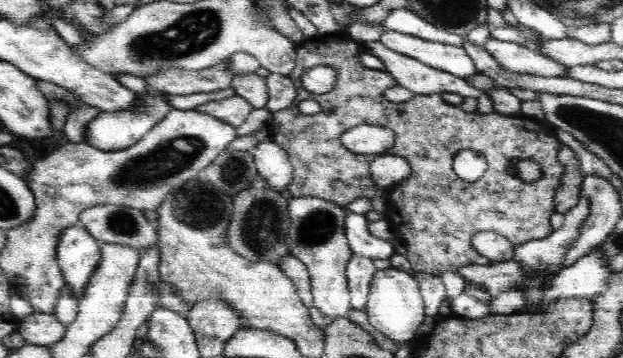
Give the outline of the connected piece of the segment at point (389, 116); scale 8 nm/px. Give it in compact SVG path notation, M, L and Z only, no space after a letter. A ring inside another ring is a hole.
M319 34L319 40L327 40L327 42L311 42L311 38L309 38L309 42L304 42L303 46L296 48L296 62L295 68L293 68L293 72L288 76L296 86L297 92L300 94L297 98L294 99L291 105L289 105L284 112L279 112L273 114L273 119L267 126L269 139L272 140L275 144L278 144L287 154L289 155L289 159L291 159L291 164L293 165L293 182L287 186L287 189L292 194L293 197L297 196L316 196L317 198L322 198L323 200L328 200L329 202L334 202L335 204L339 204L341 206L350 203L354 198L358 196L365 196L367 198L373 198L373 196L381 196L384 194L379 194L379 187L373 183L373 179L371 179L371 171L369 171L370 164L380 154L357 154L353 151L345 148L343 143L341 143L341 134L346 130L354 128L359 124L371 124L374 126L383 126L391 129L395 133L395 142L391 148L388 148L385 151L387 155L395 155L401 156L407 160L409 165L411 165L411 174L409 178L405 178L403 182L399 182L387 192L387 196L389 196L389 205L390 205L390 213L388 215L388 221L390 222L391 227L395 231L396 235L401 236L404 243L406 244L406 257L409 259L411 268L413 272L423 272L431 275L440 276L443 272L456 272L457 268L461 268L461 266L466 264L478 264L478 265L488 265L493 262L492 259L479 254L471 244L471 238L475 236L476 232L481 232L481 230L489 230L493 232L497 232L501 236L504 236L511 244L518 245L523 244L524 242L529 242L529 240L537 240L546 236L549 236L553 232L550 225L550 218L553 214L556 213L555 208L555 194L557 194L557 190L559 190L559 186L561 186L561 182L563 182L563 176L565 176L565 166L559 162L558 152L560 151L561 142L557 138L553 138L553 136L549 136L549 134L541 134L541 132L535 132L535 130L529 130L529 128L525 128L525 126L521 126L521 122L519 122L519 118L509 118L509 115L501 115L496 114L495 112L491 114L480 114L478 112L473 112L471 114L467 114L467 112L460 109L459 106L453 106L450 103L447 103L441 97L441 93L431 93L428 95L424 94L416 94L410 99L410 101L405 101L401 103L395 103L389 101L385 95L385 90L389 90L389 88L395 88L398 82L395 80L395 77L391 73L387 71L375 70L372 68L367 68L360 63L359 55L364 52L363 44L357 41L341 41L333 42L331 38L325 38L325 35ZM317 65L327 65L335 67L335 71L337 71L337 82L335 82L335 86L333 86L333 90L328 94L323 94L320 98L315 97L315 102L319 102L321 105L321 111L318 114L313 114L313 116L305 116L299 112L297 108L299 102L301 102L301 95L303 95L303 88L300 81L301 76L306 70L309 68L313 68ZM460 150L473 150L477 151L483 155L488 160L488 168L485 171L485 174L479 178L479 180L475 180L475 182L467 182L466 180L461 180L455 171L452 169L452 162L455 158L455 155ZM521 160L533 160L533 162L538 162L541 167L542 173L541 177L538 180L533 182L525 182L522 179L519 179L519 176L515 173L515 164L517 162L521 162Z

